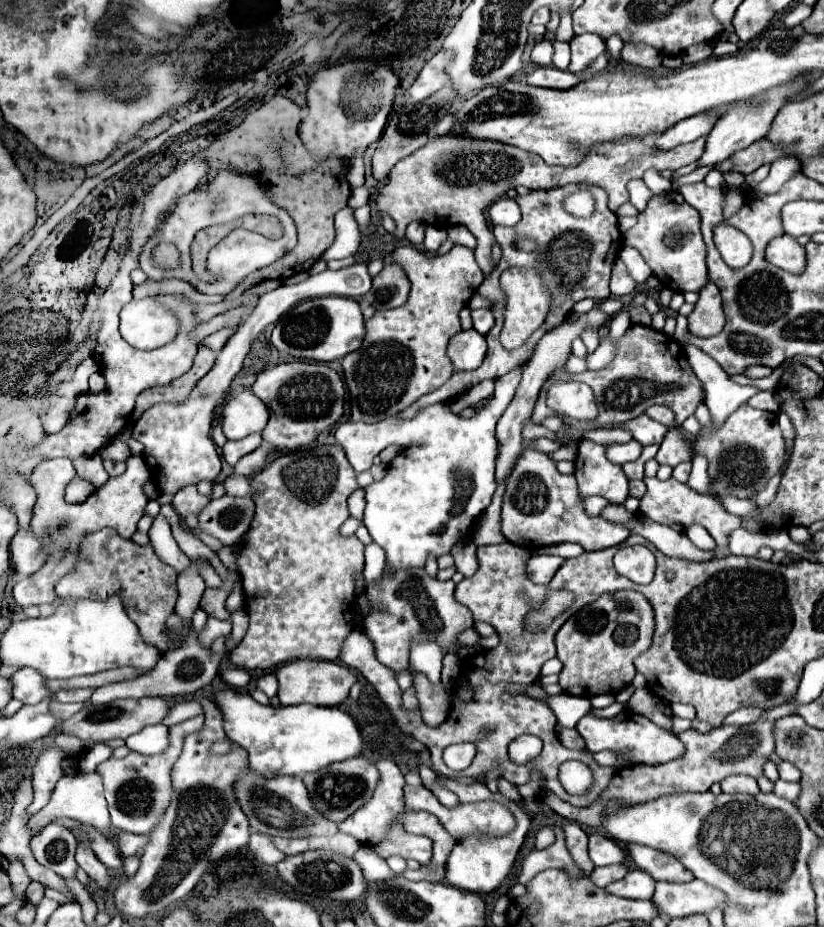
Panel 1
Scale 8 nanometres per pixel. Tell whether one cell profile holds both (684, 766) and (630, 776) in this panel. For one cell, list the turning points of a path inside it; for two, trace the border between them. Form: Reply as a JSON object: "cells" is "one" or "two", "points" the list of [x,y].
{"cells":"one","points":[[663,770]]}

